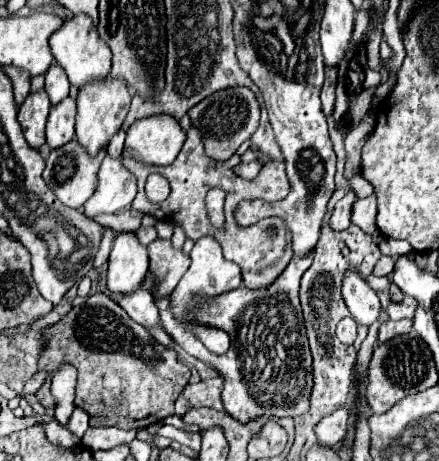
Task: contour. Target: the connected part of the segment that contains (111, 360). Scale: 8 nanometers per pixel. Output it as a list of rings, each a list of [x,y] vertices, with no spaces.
[[[106,294],[88,296],[86,306],[72,308],[56,326],[44,332],[48,334],[48,342],[40,358],[40,368],[56,372],[62,364],[72,364],[78,370],[74,404],[90,418],[108,426],[124,426],[124,430],[140,430],[174,414],[174,402],[190,380],[190,368],[178,362],[174,346],[158,344],[118,304],[112,304]]]

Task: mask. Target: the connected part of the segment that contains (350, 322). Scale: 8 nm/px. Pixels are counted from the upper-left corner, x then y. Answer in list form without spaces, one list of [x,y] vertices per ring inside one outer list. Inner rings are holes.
[[[342,318],[336,328],[336,336],[342,344],[354,344],[356,340],[356,322],[354,318]]]

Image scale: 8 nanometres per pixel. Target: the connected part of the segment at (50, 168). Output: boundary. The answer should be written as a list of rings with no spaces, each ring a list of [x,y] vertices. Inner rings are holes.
[[[70,140],[62,148],[50,150],[42,178],[54,190],[54,194],[58,196],[58,200],[62,204],[66,204],[70,208],[82,208],[84,202],[92,196],[92,192],[96,188],[96,172],[98,172],[98,166],[104,156],[106,156],[106,148],[100,150],[96,156],[90,156],[84,148],[80,148],[80,144],[76,140]]]

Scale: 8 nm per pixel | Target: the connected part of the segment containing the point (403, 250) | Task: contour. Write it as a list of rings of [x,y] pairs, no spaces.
[[[382,238],[378,246],[380,246],[380,252],[382,252],[384,256],[392,256],[392,258],[402,256],[402,254],[410,254],[410,252],[414,252],[414,248],[412,248],[412,246],[410,246],[406,240]]]

